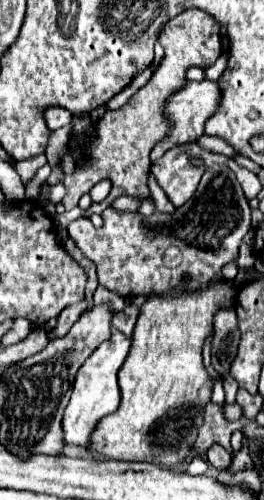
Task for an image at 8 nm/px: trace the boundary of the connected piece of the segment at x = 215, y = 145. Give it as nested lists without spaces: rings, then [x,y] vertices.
[[[200,136],[198,138],[198,144],[200,146],[204,146],[206,150],[210,150],[210,152],[220,152],[220,154],[226,154],[228,158],[234,158],[234,156],[238,156],[238,150],[234,150],[234,146],[230,146],[224,138],[220,138],[220,136]]]

